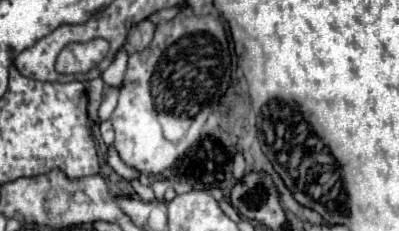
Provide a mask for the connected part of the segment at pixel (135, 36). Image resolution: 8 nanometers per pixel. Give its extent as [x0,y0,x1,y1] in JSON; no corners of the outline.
[124,20,156,54]

